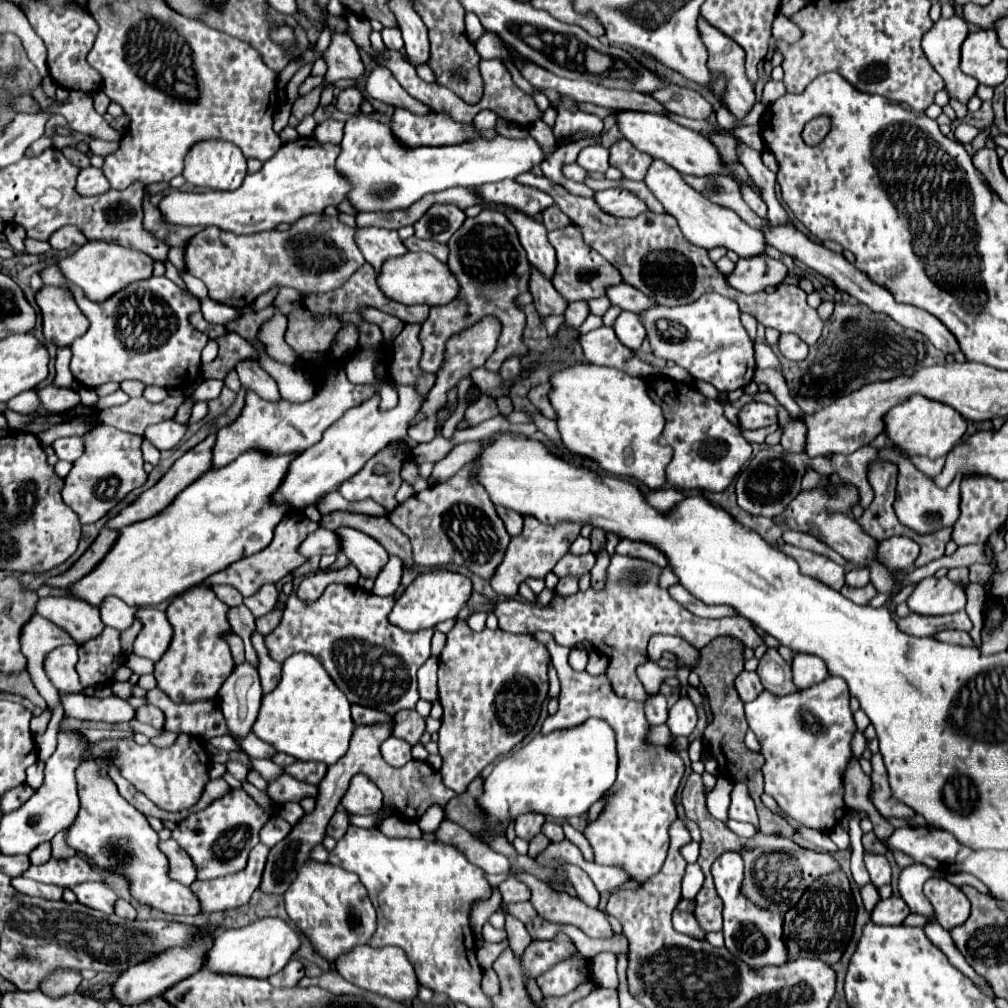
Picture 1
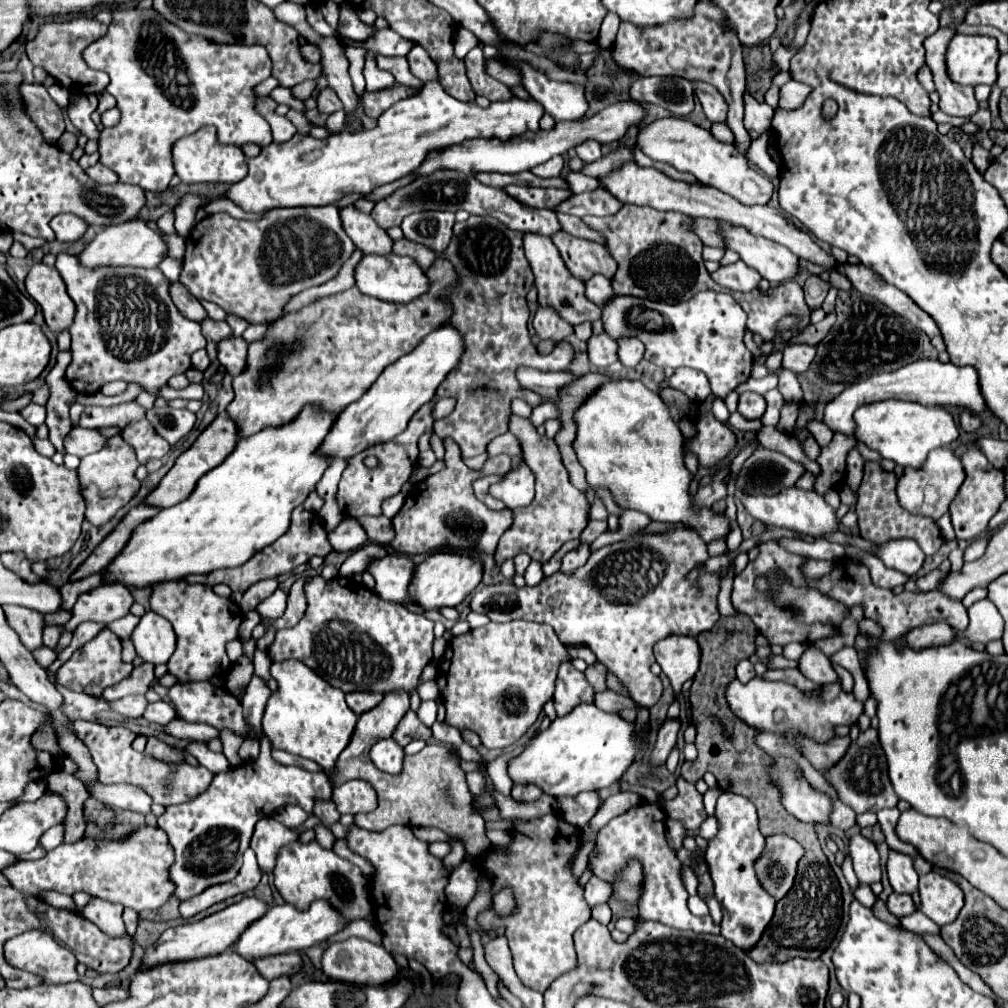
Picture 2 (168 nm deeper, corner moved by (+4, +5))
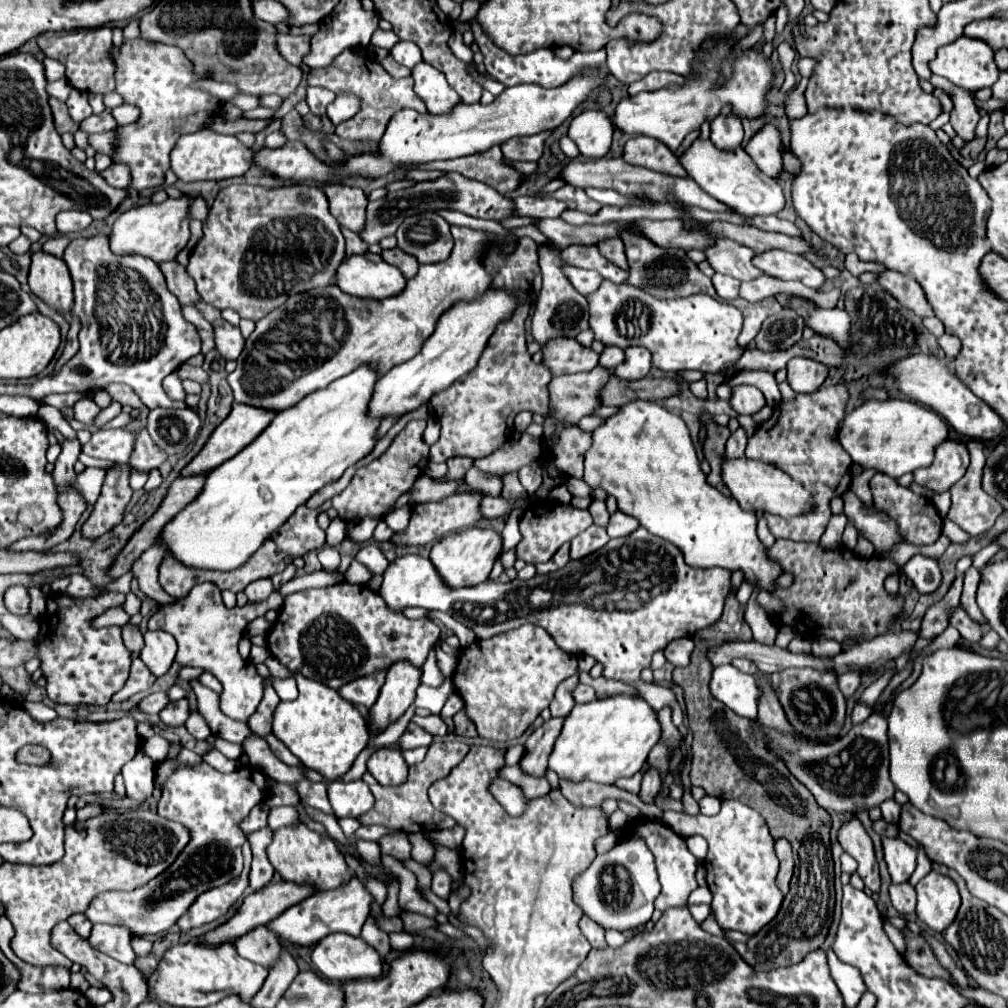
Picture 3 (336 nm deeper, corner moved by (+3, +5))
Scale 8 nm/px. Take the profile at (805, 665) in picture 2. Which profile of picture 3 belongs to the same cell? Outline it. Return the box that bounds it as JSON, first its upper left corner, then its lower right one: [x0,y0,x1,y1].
[838,672,860,696]

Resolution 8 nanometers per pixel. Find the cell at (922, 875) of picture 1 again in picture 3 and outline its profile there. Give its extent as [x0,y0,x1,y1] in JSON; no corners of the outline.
[882,838,916,884]

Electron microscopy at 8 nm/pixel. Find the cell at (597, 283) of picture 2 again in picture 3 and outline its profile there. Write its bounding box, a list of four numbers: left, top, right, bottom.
[564,264,602,296]

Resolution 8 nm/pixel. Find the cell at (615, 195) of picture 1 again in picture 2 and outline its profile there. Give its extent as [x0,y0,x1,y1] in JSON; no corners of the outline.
[553,188,623,218]

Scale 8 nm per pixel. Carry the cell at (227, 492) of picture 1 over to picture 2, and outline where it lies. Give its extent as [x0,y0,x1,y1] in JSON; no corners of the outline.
[105,404,337,588]

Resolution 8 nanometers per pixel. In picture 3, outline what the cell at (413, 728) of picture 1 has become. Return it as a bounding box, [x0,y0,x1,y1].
[398,722,432,750]

